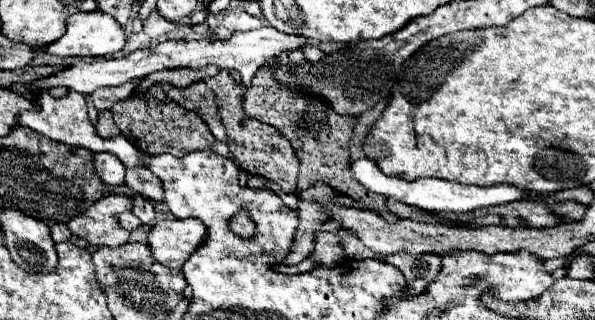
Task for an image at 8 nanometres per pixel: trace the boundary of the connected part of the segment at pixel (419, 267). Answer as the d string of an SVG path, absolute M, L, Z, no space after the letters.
M397 252L387 258L389 264L397 266L405 278L411 294L421 294L429 282L435 280L435 276L441 270L441 258L437 254L405 254Z

